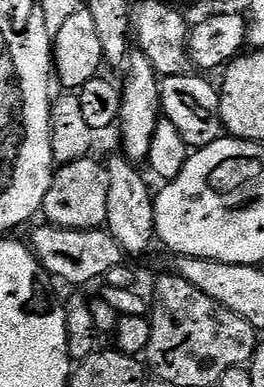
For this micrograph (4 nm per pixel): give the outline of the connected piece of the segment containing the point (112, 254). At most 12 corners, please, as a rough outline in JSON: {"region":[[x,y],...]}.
{"region":[[42,224],[31,251],[52,279],[106,279],[125,253],[106,229]]}

